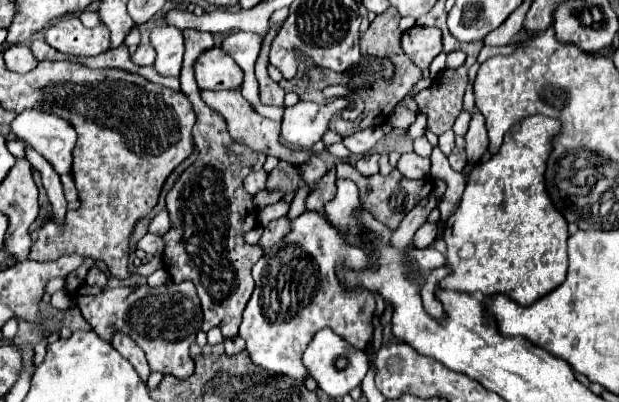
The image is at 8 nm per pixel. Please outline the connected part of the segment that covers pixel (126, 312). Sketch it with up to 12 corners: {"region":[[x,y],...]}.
{"region":[[193,282],[79,298],[101,338],[133,338],[185,380],[203,322]]}

